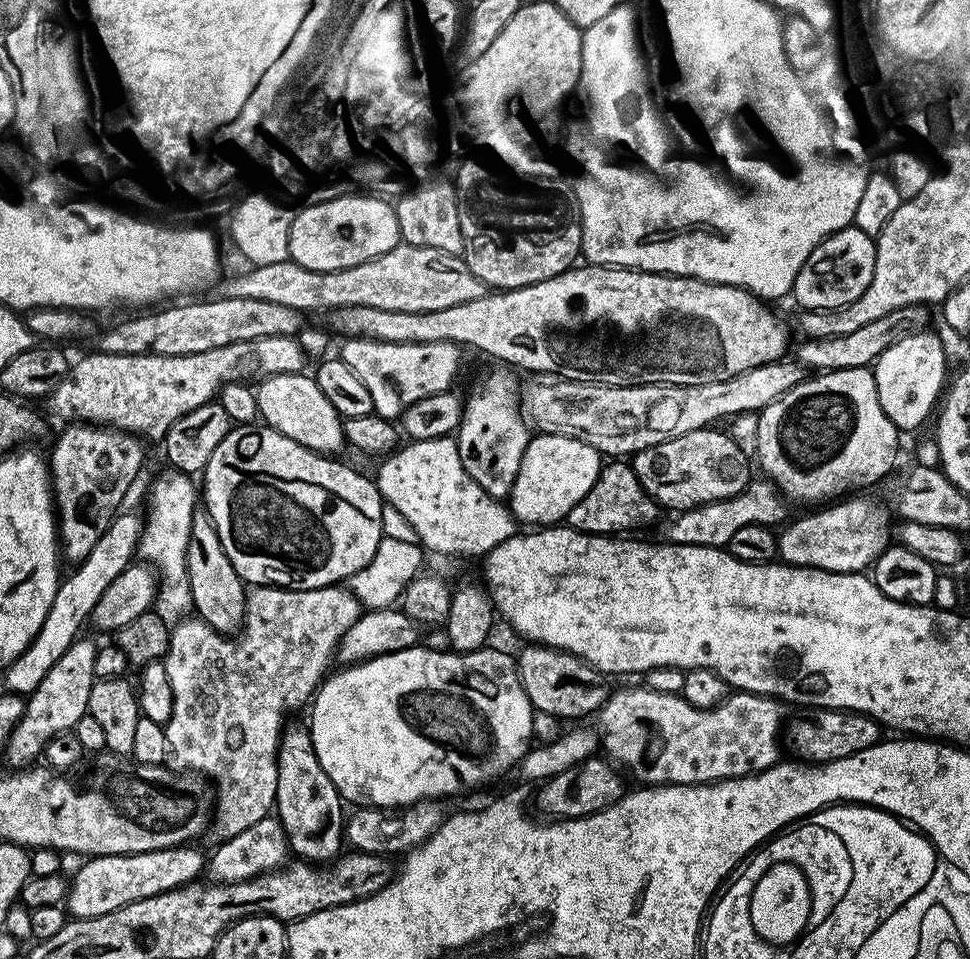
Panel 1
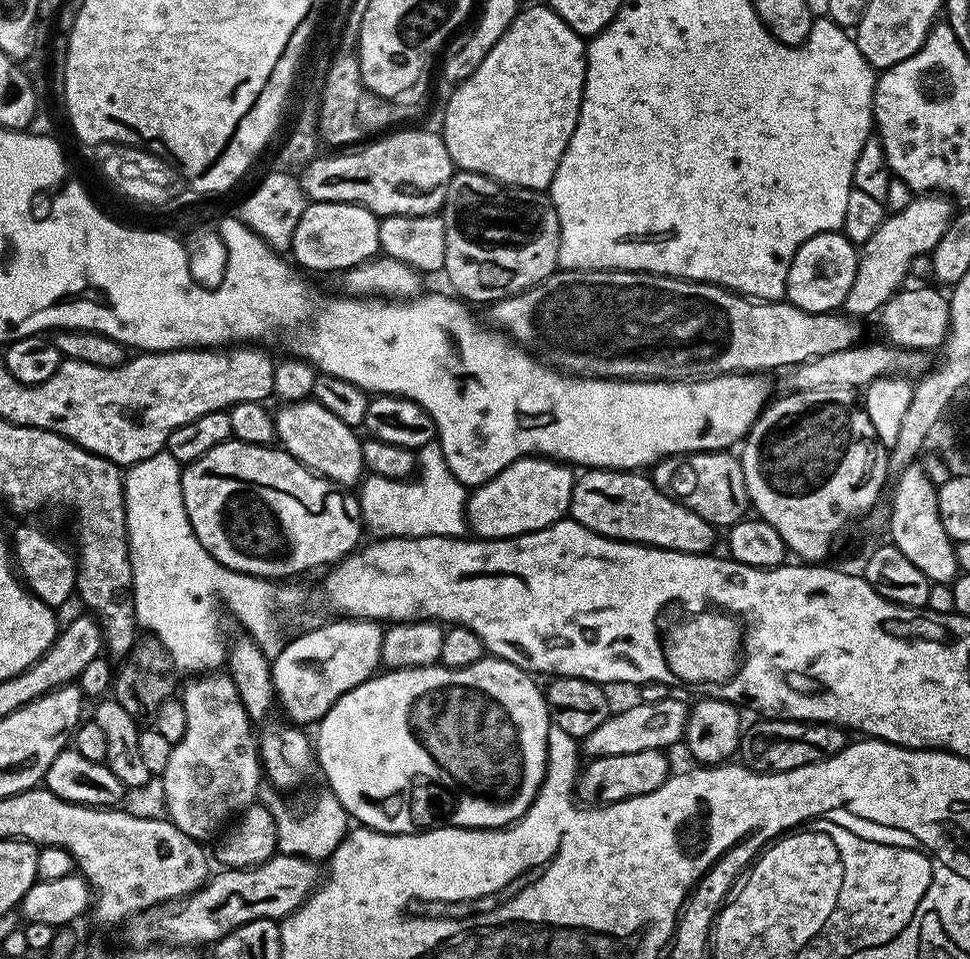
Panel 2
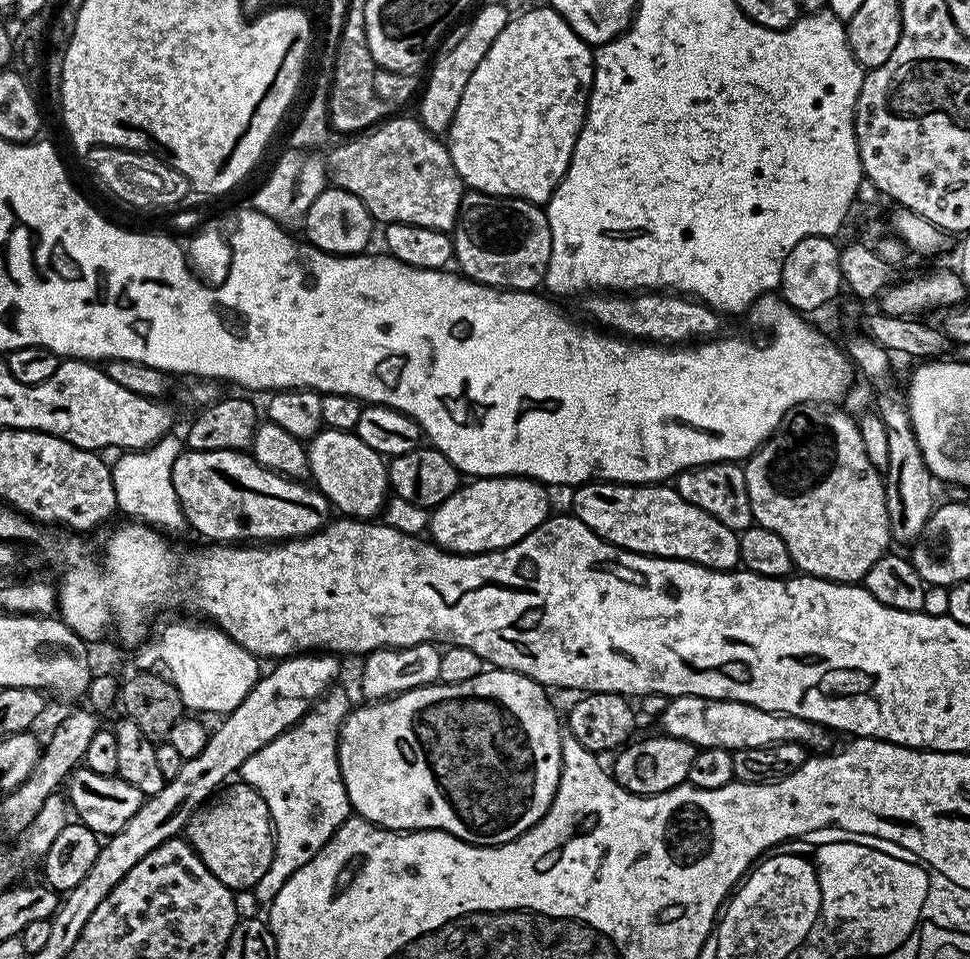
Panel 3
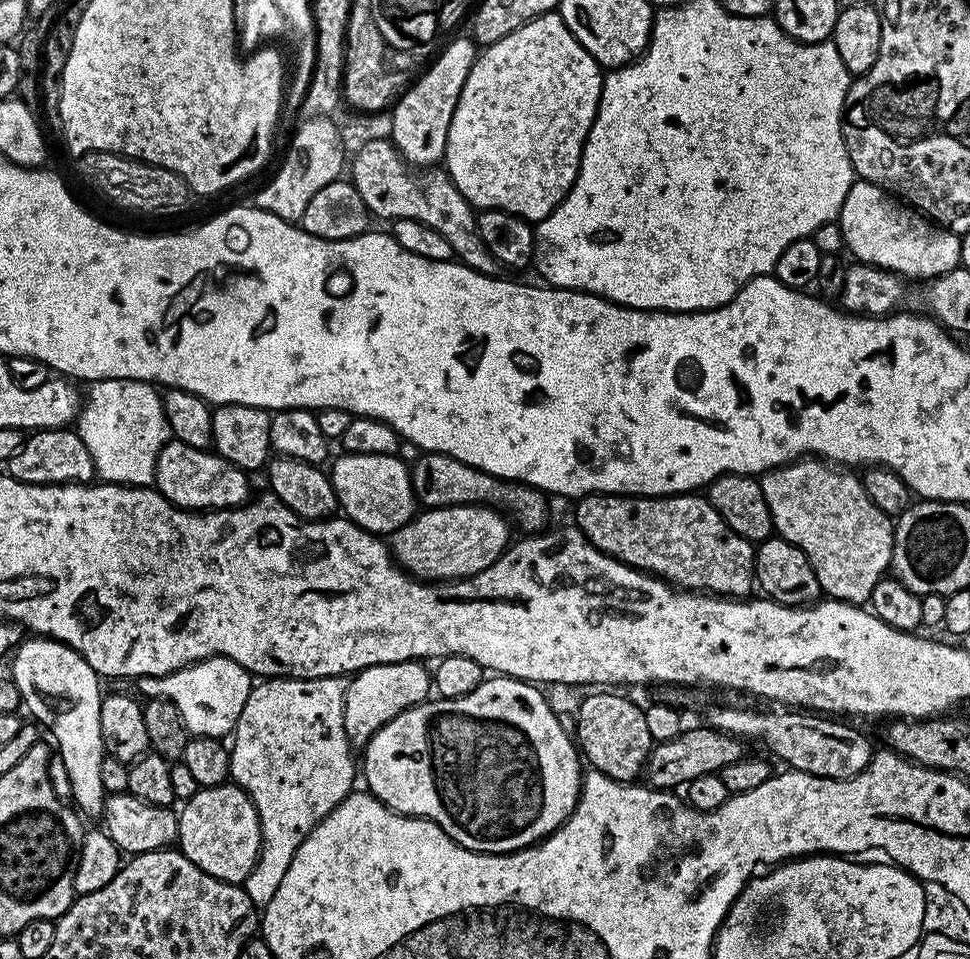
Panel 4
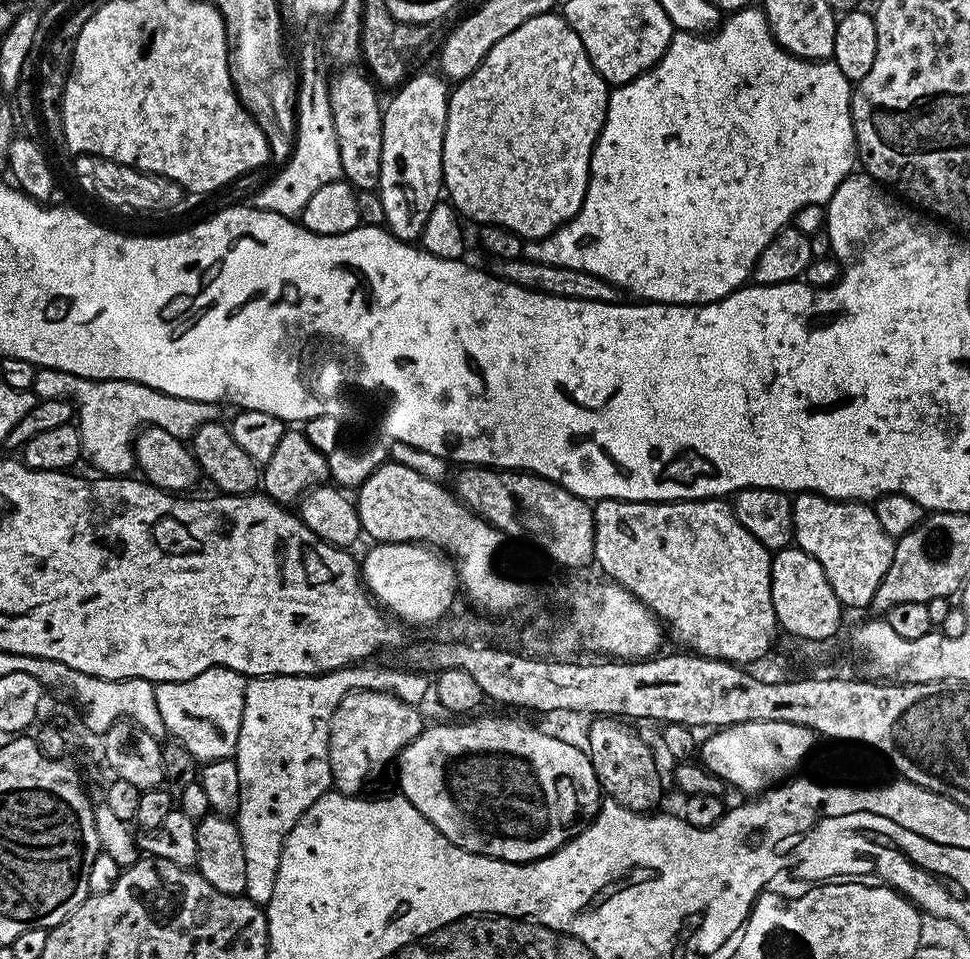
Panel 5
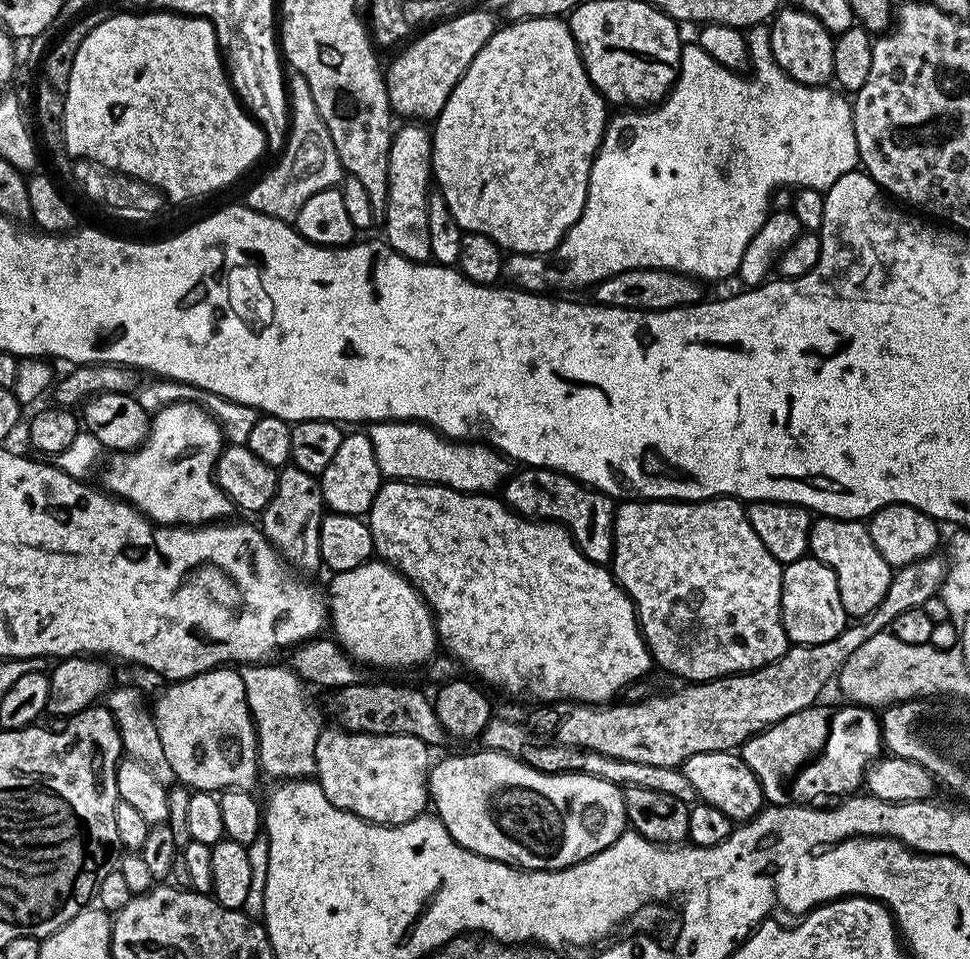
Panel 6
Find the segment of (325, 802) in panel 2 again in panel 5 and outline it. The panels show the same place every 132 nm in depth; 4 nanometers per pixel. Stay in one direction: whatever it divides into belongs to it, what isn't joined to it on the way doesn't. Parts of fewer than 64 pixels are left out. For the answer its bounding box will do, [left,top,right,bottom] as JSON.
[234,662,430,907]

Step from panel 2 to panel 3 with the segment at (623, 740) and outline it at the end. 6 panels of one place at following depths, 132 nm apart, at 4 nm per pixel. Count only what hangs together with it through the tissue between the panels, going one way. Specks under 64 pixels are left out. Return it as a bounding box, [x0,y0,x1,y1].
[658,695,833,754]

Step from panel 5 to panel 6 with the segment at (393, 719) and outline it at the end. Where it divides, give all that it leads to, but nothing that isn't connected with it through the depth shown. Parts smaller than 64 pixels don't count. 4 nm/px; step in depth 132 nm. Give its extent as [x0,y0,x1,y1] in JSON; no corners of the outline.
[314,727,434,824]

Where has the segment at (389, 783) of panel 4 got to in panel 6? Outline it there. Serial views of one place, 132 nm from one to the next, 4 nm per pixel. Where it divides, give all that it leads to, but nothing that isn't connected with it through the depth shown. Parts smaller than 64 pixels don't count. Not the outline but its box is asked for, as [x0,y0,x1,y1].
[428,751,629,872]

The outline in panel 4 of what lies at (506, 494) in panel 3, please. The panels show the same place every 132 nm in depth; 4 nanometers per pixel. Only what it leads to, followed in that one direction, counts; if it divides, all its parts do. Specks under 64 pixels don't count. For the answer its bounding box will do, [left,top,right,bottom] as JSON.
[390,504,510,582]

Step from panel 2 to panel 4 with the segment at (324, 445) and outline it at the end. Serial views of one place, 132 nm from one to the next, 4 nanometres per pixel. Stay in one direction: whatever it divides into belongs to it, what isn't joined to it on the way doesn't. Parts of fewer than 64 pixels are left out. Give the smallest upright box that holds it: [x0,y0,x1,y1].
[330,452,418,534]

